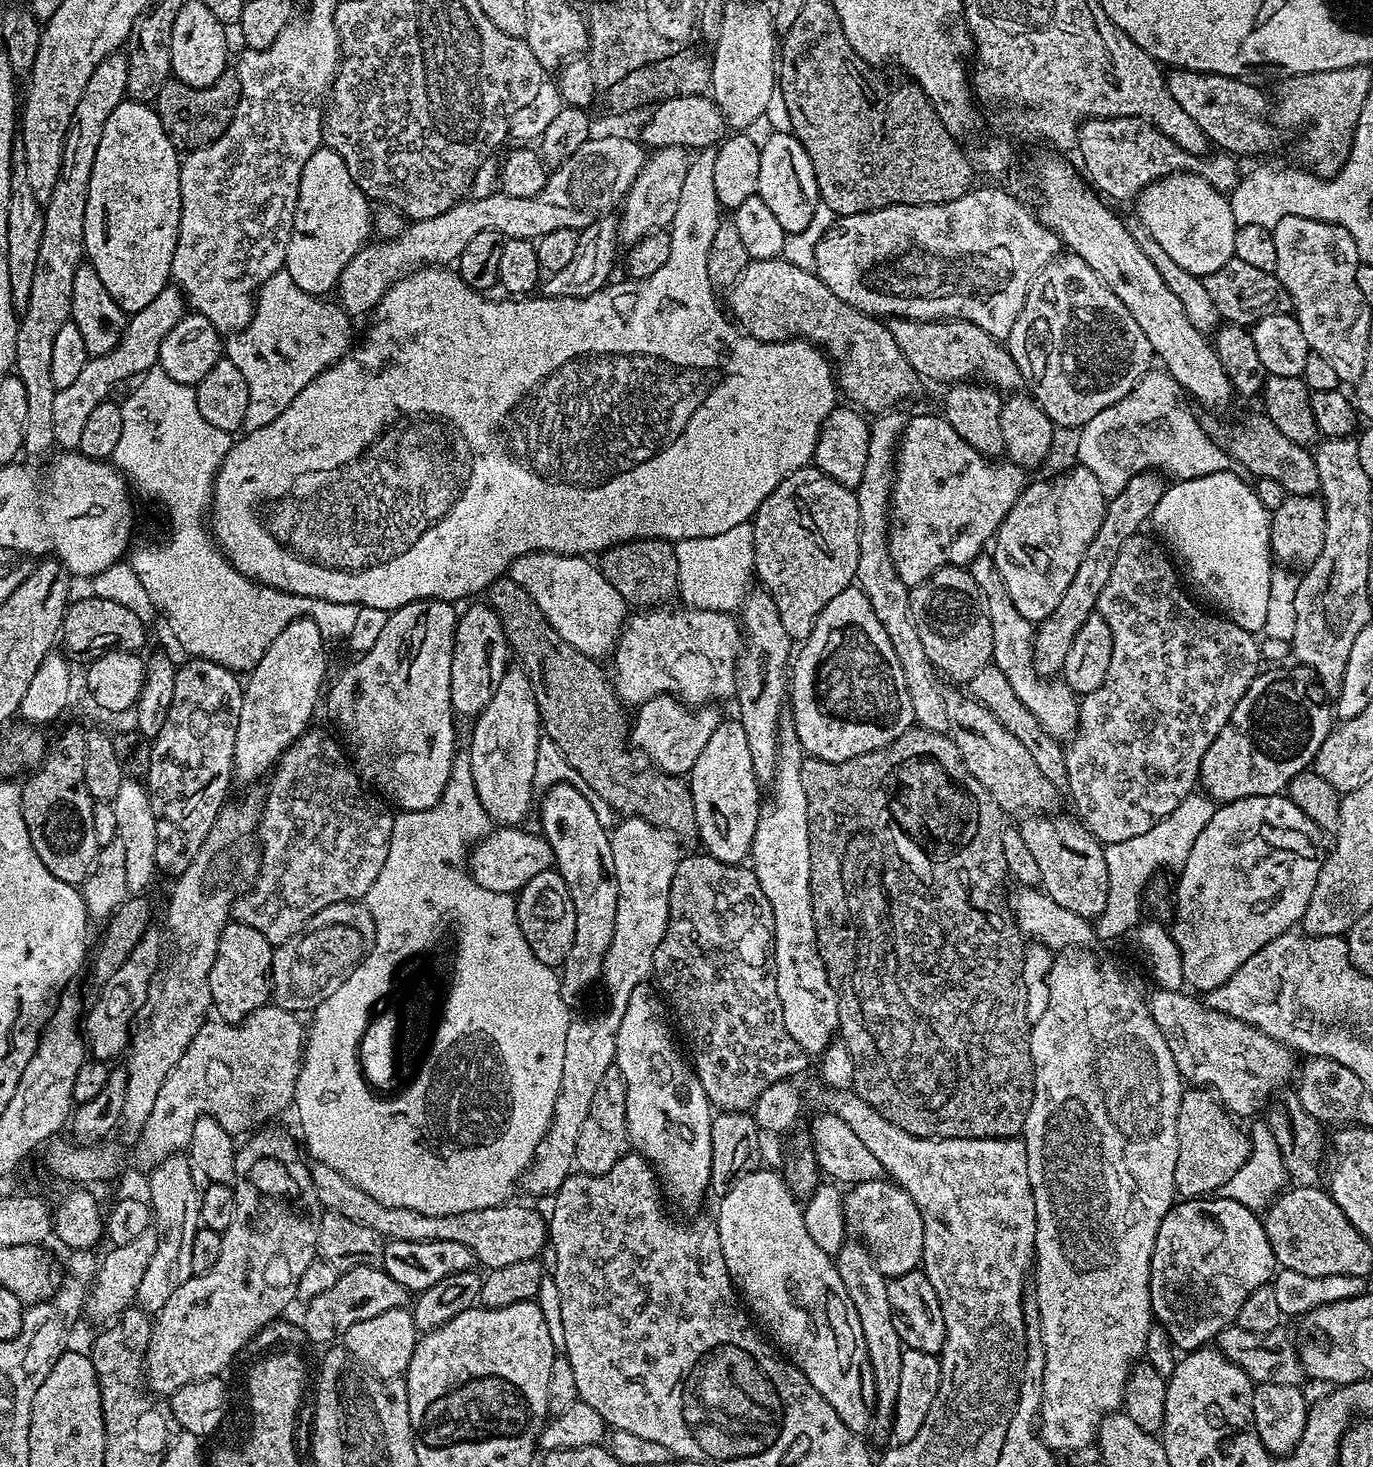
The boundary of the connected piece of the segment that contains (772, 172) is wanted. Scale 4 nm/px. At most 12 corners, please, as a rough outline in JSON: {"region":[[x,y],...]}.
{"region":[[791,132],[760,144],[758,194],[786,234],[820,203],[814,166]]}

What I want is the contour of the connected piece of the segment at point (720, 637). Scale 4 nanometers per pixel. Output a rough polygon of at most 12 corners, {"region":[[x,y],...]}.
{"region":[[637,611],[610,656],[625,705],[738,687],[732,612]]}

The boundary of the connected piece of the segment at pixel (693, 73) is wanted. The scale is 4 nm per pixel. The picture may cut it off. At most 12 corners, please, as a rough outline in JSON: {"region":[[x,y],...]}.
{"region":[[694,48],[646,64],[604,92],[614,114],[711,87]]}

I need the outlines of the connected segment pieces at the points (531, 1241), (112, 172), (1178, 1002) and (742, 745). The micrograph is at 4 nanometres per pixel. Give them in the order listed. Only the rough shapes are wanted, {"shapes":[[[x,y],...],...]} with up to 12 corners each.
{"shapes":[[[313,1163],[316,1196],[385,1241],[462,1242],[491,1270],[550,1235],[524,1204],[427,1216],[387,1208]],[[155,107],[106,118],[84,254],[125,314],[172,279],[180,165]],[[1187,991],[1152,1017],[1181,1077],[1233,1117],[1277,1095],[1293,1049]],[[739,719],[716,725],[690,787],[695,835],[744,864],[762,784]]]}

